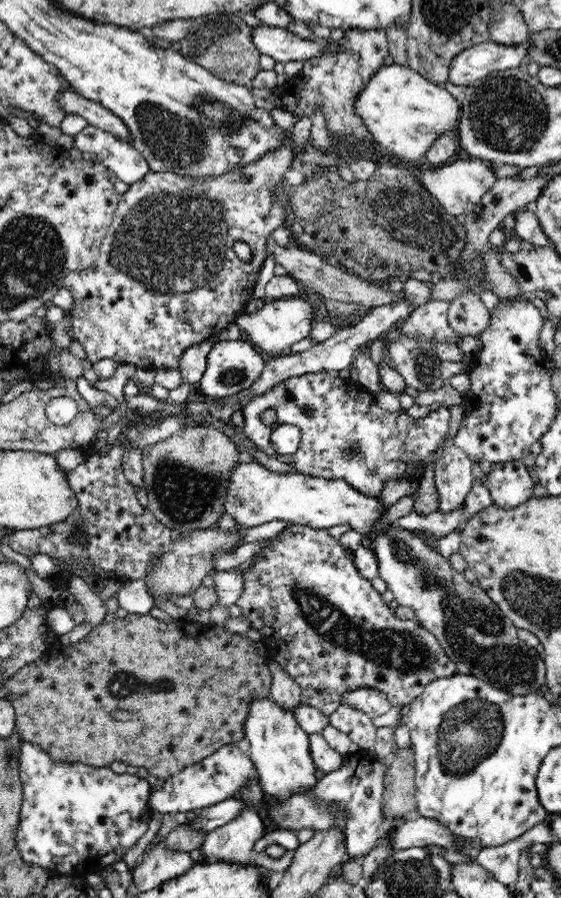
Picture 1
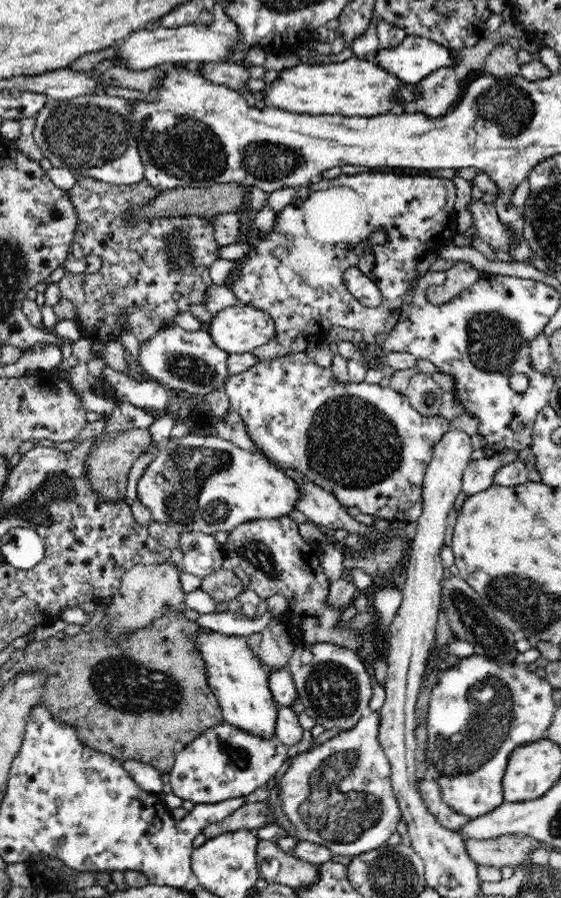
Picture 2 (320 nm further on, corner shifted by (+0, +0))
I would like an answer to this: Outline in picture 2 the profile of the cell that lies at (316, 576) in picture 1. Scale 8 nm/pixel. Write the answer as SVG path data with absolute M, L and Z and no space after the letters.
M288 515L277 519L258 519L239 524L228 533L227 542L224 545L226 557L228 557L228 567L233 569L244 587L257 592L261 599L267 599L273 594L283 594L287 598L288 615L281 617L280 620L292 635L296 646L312 647L318 643L332 643L356 650L360 659L370 660L376 652L374 646L378 646L378 638L372 638L370 634L362 634L358 630L342 630L337 626L340 612L332 610L332 607L340 606L330 604L330 582L320 565L321 548L322 545L317 541L304 539L304 535L300 533L300 524L296 523L294 519L290 519Z

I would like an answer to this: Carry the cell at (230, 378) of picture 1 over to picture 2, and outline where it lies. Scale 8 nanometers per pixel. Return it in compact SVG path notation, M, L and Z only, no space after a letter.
M174 324L162 328L156 335L148 343L140 342L138 362L161 385L168 389L178 388L192 394L206 395L212 390L224 387L228 382L232 375L228 367L230 354L218 348L206 327L190 332Z

